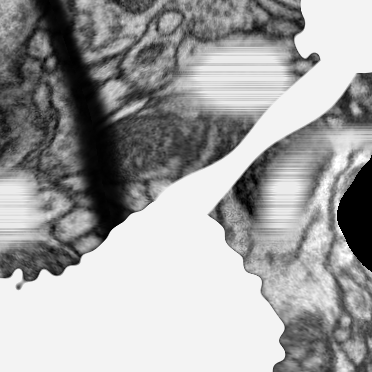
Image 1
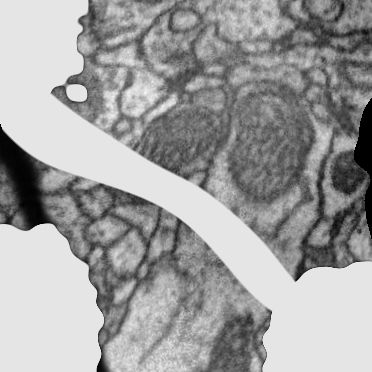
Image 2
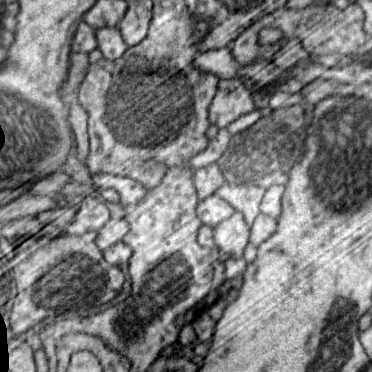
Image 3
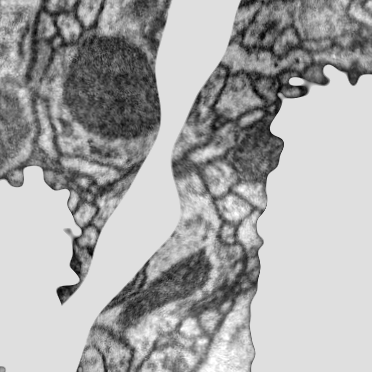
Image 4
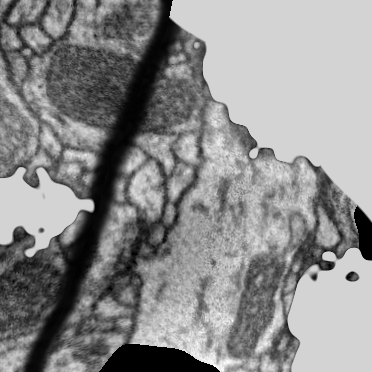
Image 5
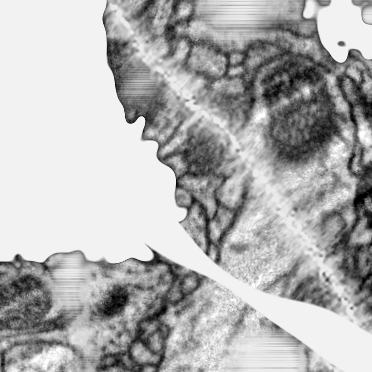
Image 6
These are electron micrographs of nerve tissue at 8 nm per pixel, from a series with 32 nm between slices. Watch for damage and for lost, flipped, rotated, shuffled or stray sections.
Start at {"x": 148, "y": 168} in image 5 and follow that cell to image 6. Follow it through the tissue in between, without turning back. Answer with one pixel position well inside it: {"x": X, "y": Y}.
{"x": 192, "y": 226}

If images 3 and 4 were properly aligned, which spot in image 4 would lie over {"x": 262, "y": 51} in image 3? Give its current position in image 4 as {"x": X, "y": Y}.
{"x": 264, "y": 44}

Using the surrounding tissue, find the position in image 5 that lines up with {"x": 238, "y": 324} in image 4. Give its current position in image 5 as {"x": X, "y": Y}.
{"x": 154, "y": 295}

